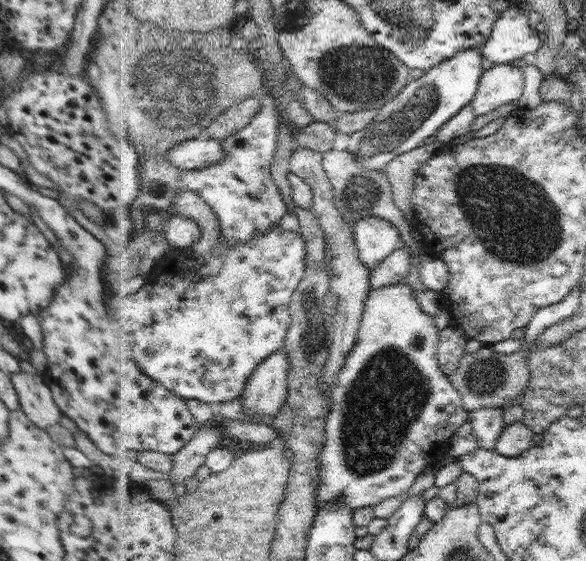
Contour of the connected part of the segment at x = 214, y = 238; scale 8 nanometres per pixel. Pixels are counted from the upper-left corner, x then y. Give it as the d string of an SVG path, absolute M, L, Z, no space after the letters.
M184 189L175 199L168 212L169 217L185 215L195 219L202 226L202 239L191 247L192 250L204 255L214 251L216 244L223 237L223 227L219 215L206 199L195 191Z

